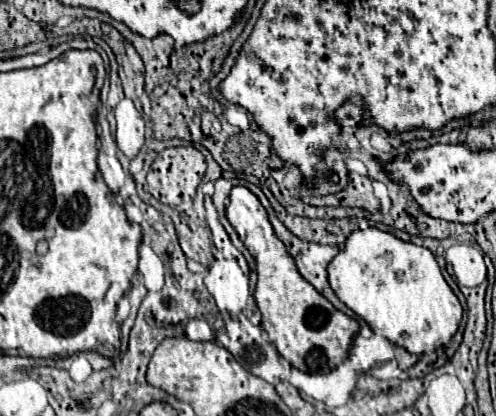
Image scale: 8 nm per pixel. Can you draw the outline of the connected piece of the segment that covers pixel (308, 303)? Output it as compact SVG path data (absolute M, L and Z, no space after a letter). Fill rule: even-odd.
M242 185L232 187L226 217L256 259L258 283L254 299L261 313L262 327L278 353L286 353L286 361L304 373L328 373L344 363L354 335L358 333L358 321L340 313L298 273L294 259L276 237L260 199Z

